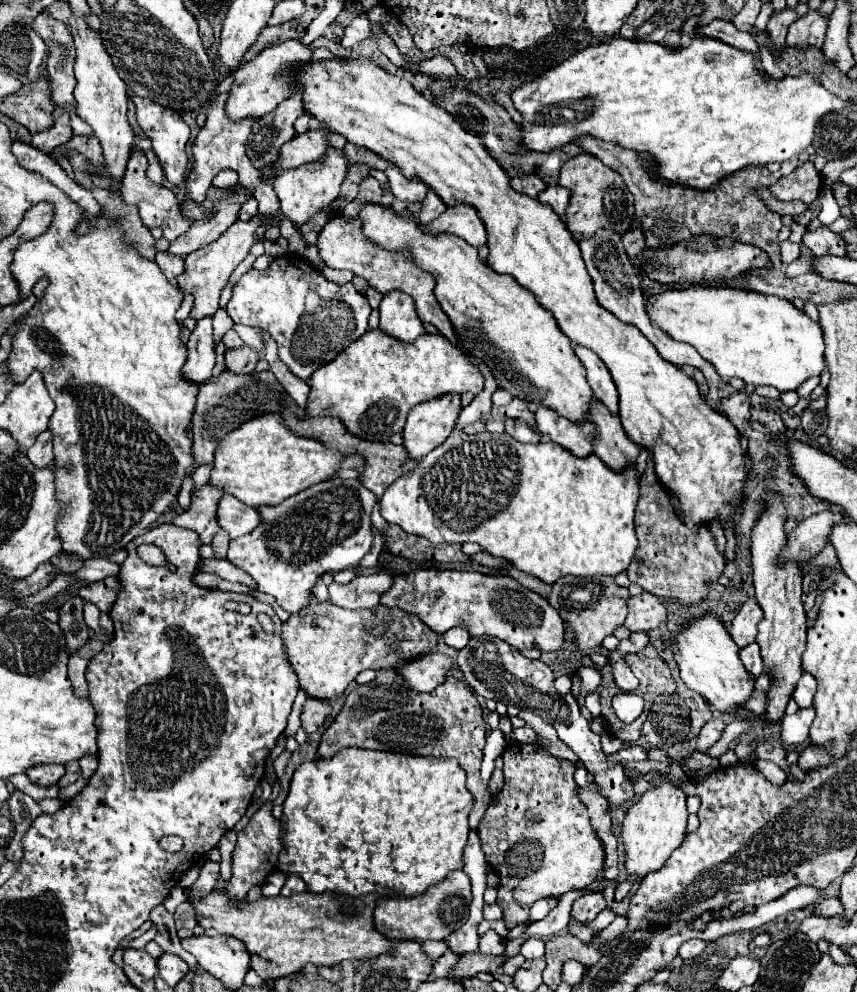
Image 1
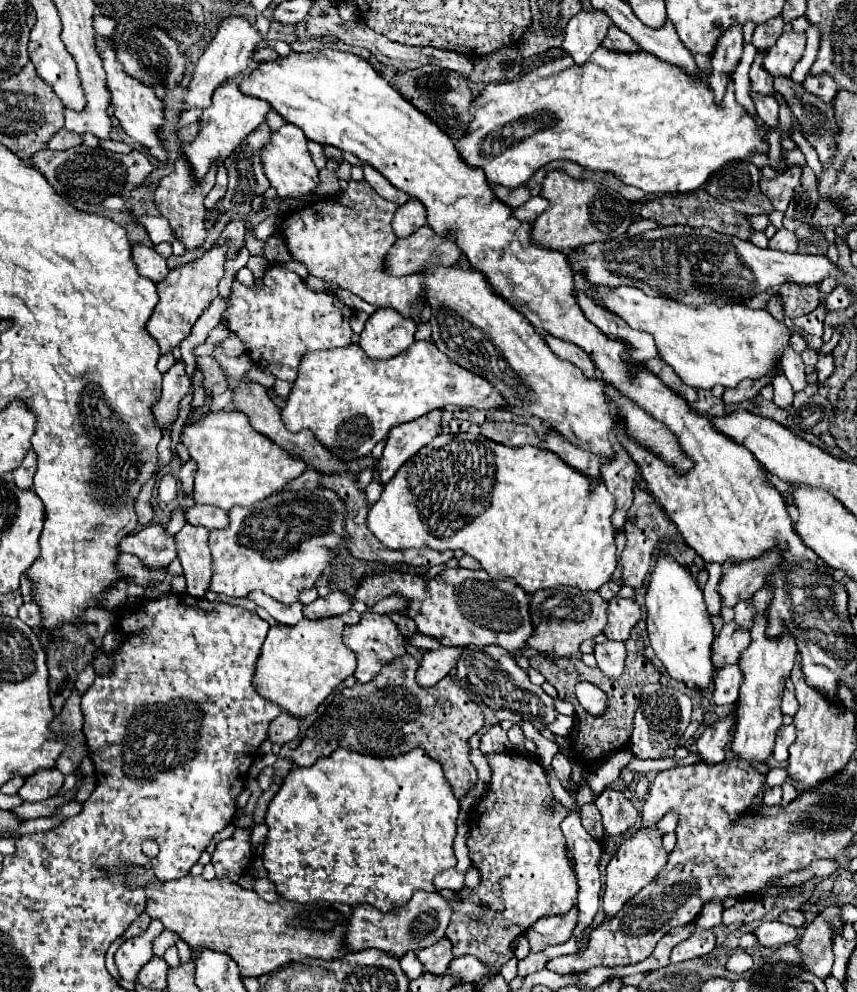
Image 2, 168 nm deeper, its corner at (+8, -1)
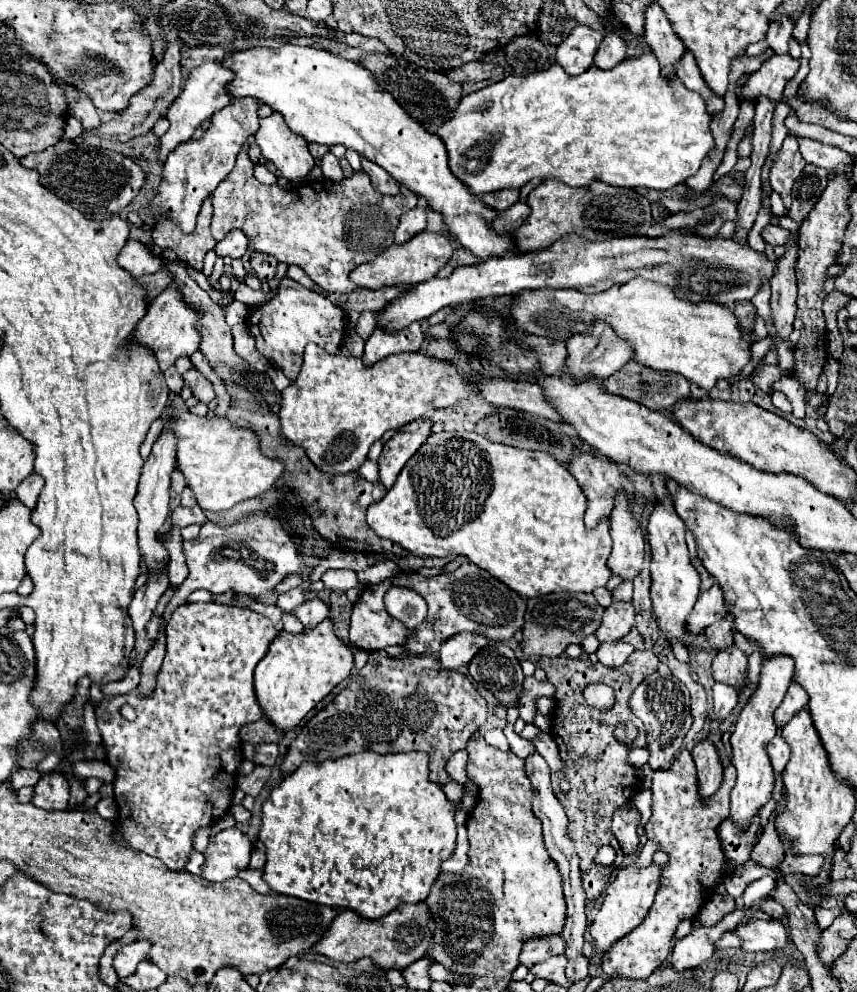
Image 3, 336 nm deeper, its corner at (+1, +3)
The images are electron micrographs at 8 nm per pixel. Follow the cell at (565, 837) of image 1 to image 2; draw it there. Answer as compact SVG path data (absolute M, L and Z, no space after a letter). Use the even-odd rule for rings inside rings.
M503 751L503 753L491 753L487 755L489 767L493 771L491 783L487 793L479 799L473 811L477 811L477 821L471 827L471 835L467 839L469 857L473 865L481 873L481 885L475 891L463 889L459 895L463 897L463 905L453 905L453 921L447 929L447 937L453 943L453 955L475 955L481 961L491 965L491 975L499 973L501 965L507 963L513 957L511 943L517 935L521 935L527 927L531 927L539 917L545 915L561 915L567 913L579 893L577 885L577 873L575 865L569 859L567 841L561 833L561 821L569 815L569 809L565 809L559 799L555 799L549 783L547 783L547 771L533 755L523 755L517 751ZM487 903L489 911L479 913L477 905Z

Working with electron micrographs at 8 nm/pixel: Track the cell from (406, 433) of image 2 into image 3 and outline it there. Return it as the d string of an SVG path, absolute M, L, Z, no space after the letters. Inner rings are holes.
M416 419L400 427L396 435L384 445L382 455L378 459L378 471L380 471L380 483L386 489L390 489L396 483L406 461L424 445L424 441L430 435L430 427L432 427L430 421Z

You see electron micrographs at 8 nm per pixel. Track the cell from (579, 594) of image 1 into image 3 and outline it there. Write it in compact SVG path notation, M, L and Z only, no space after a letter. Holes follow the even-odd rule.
M550 593L544 597L528 599L524 613L524 639L520 649L526 659L530 657L558 657L570 643L580 643L588 635L596 633L596 625L600 625L604 607L600 607L590 593Z

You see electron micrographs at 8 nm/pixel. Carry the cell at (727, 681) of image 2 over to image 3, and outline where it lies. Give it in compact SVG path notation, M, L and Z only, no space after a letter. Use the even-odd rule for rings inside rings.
M716 683L714 685L714 719L718 723L726 721L732 715L736 705L738 705L738 693L736 693L736 689L732 689L730 685Z

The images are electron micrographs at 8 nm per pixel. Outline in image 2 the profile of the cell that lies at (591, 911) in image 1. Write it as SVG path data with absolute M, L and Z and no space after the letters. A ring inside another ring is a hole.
M573 907L571 911L563 915L551 915L551 917L541 917L527 929L527 939L531 945L531 951L543 951L547 945L553 943L565 943L573 929L577 927L579 919L579 909Z

